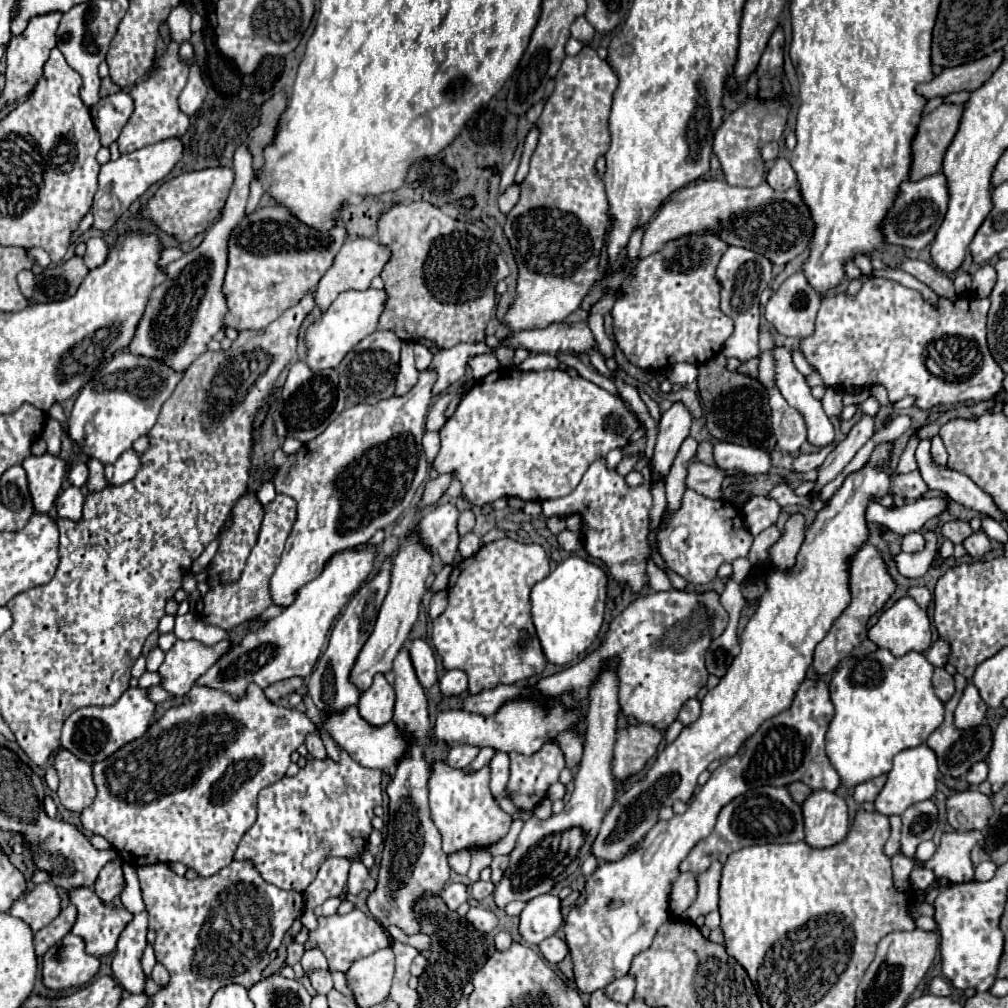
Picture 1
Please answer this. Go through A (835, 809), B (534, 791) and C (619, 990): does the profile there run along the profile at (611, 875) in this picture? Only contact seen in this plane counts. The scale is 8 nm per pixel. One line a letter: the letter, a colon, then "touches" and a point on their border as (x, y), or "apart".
A: touches (825, 790)
B: apart
C: touches (617, 978)

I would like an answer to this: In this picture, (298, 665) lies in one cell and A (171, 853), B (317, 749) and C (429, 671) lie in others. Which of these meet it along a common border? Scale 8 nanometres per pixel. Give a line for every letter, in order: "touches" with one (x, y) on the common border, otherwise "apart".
A: touches (230, 694)
B: apart
C: apart

